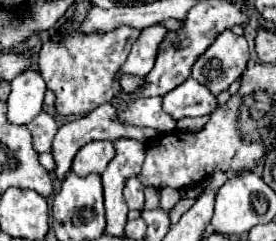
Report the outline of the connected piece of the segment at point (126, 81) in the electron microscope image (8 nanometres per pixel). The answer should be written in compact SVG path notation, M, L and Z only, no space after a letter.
M123 75L123 79L121 79L121 85L123 85L123 91L125 93L131 93L135 89L141 89L145 83L147 83L145 77L135 77L135 75Z

